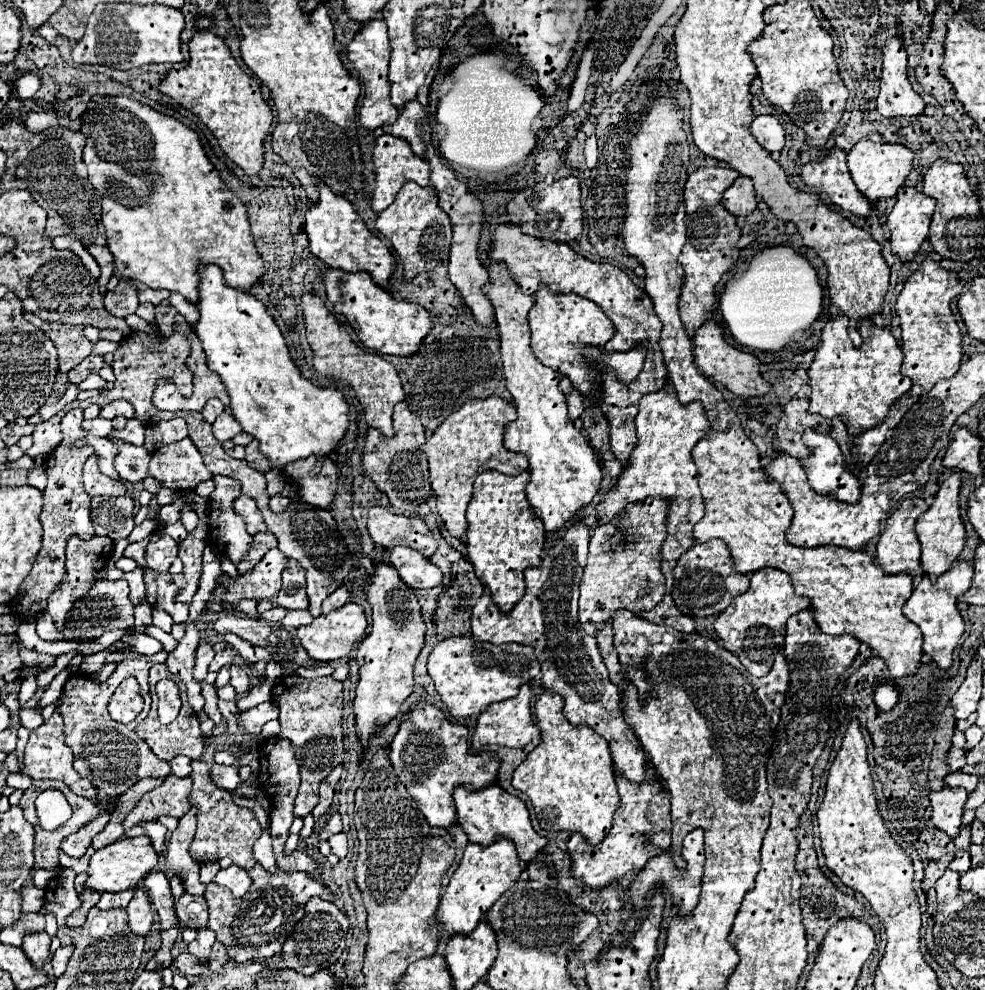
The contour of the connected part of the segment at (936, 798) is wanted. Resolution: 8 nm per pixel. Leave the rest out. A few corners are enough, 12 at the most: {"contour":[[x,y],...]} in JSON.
{"contour":[[962,787],[930,793],[932,823],[960,833],[968,793]]}

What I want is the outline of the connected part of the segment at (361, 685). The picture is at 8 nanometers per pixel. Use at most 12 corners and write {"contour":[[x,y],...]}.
{"contour":[[392,565],[366,587],[372,631],[356,659],[364,751],[414,687],[426,625]]}

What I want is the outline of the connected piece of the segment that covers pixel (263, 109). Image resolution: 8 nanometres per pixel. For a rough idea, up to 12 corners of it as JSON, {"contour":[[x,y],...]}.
{"contour":[[194,33],[158,89],[206,123],[246,175],[272,109],[224,39]]}

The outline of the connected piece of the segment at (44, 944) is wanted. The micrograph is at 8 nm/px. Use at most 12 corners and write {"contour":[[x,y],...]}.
{"contour":[[46,931],[26,933],[22,951],[34,967],[42,969],[50,955]]}

